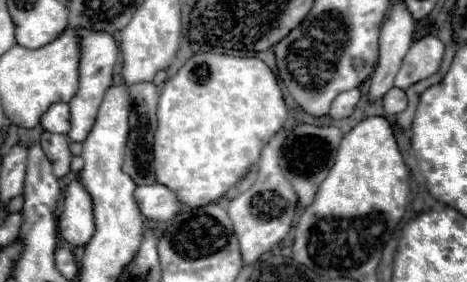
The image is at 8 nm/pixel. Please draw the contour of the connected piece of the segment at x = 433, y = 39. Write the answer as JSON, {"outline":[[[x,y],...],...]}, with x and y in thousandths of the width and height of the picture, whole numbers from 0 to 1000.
{"outline":[[[910,128],[876,170],[854,262],[846,270],[846,305],[872,319],[880,298],[927,270],[949,213],[953,163],[936,128]]]}

